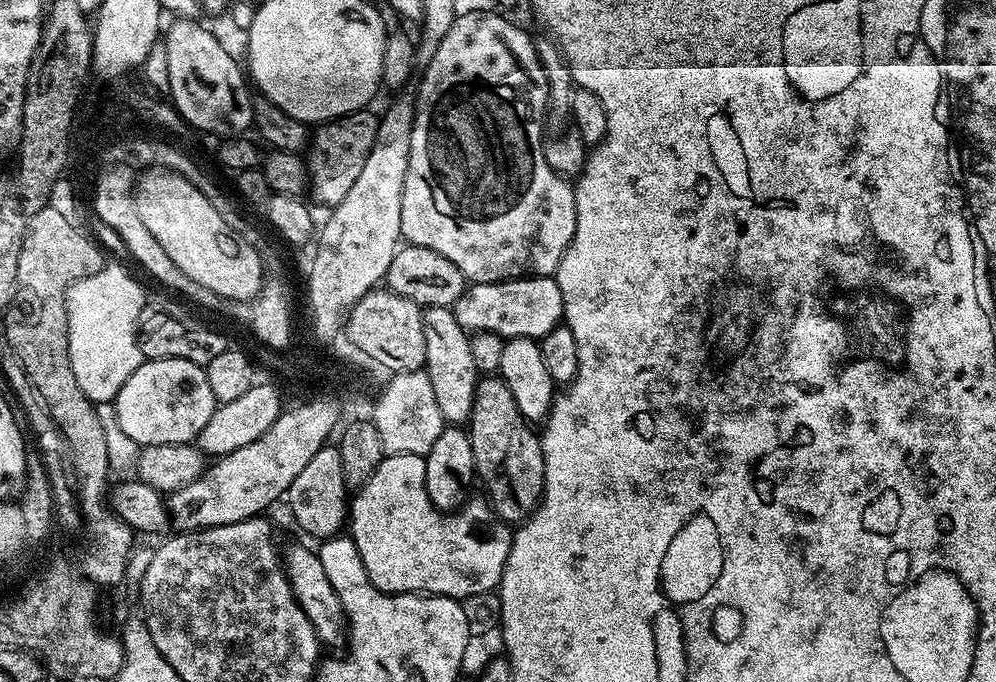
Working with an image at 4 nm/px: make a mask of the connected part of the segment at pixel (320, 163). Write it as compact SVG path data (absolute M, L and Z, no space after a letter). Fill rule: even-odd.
M361 110L321 124L311 133L310 147L306 152L306 171L310 196L312 192L318 203L334 206L346 198L346 193L354 187L358 174L362 174L362 166L366 166L370 146L374 146L374 138L378 135L379 121L377 113Z

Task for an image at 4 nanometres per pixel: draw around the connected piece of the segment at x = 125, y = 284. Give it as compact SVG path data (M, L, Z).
M109 263L98 274L82 278L68 288L68 353L70 366L74 366L74 379L82 394L94 405L115 401L118 390L126 386L126 378L144 363L142 350L138 350L136 327L138 314L146 307L144 288L118 265Z

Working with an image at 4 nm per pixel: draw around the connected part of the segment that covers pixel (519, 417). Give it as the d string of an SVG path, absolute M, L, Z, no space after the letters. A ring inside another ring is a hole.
M485 375L477 383L467 434L472 439L475 475L479 483L484 483L483 495L496 511L496 517L509 526L523 524L544 496L544 455L537 429L523 416L510 387L499 375Z

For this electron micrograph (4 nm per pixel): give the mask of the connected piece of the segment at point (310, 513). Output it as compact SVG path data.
M326 446L310 458L310 462L290 482L286 493L288 508L296 524L304 532L319 538L331 538L345 527L350 516L350 487L343 476L343 464L339 447Z

